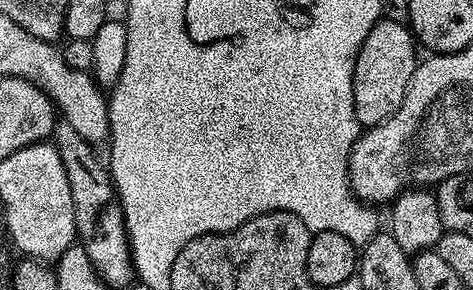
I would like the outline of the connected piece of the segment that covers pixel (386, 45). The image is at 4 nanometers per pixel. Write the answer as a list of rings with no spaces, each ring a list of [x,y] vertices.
[[[382,18],[373,25],[369,37],[361,45],[353,73],[353,105],[360,128],[381,125],[405,101],[409,81],[417,66],[415,59],[417,40],[407,23]]]

